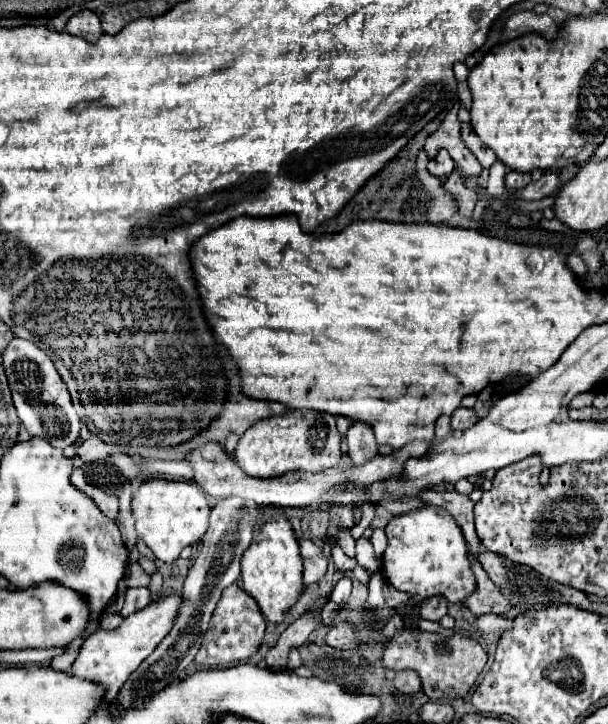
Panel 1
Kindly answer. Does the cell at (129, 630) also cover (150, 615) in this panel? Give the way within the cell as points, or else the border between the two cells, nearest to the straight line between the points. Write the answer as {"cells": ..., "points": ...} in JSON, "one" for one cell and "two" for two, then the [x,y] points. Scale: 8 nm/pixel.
{"cells":"one","points":[[139,621]]}

